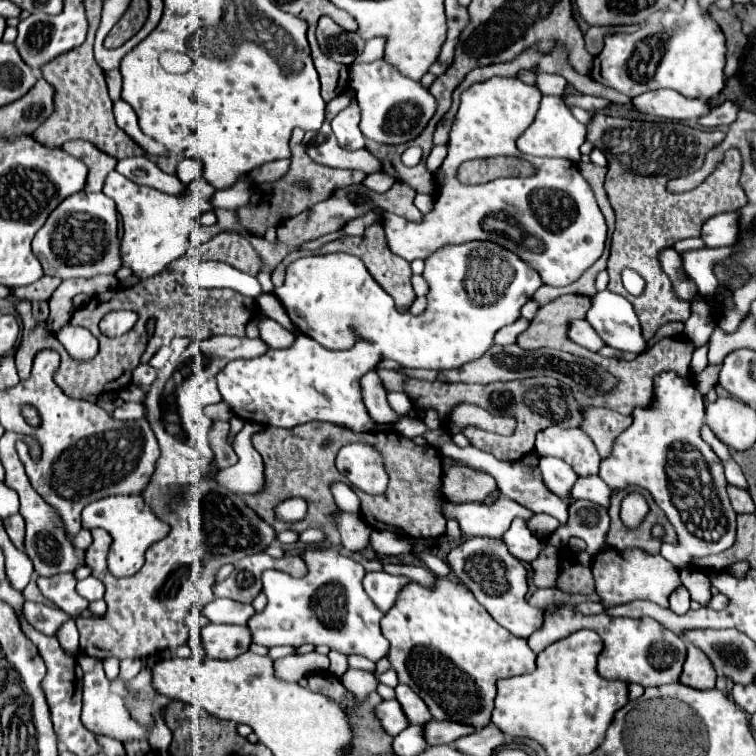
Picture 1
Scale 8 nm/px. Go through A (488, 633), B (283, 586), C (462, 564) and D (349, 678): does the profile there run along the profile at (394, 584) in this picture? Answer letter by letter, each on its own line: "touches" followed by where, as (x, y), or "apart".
A: touches (396, 596)
B: touches (369, 596)
C: apart
D: apart

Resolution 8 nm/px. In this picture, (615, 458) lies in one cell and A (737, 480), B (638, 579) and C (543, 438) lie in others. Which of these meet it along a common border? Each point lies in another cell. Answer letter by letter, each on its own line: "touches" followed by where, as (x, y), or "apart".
A: touches (724, 475)
B: touches (669, 561)
C: touches (599, 465)

